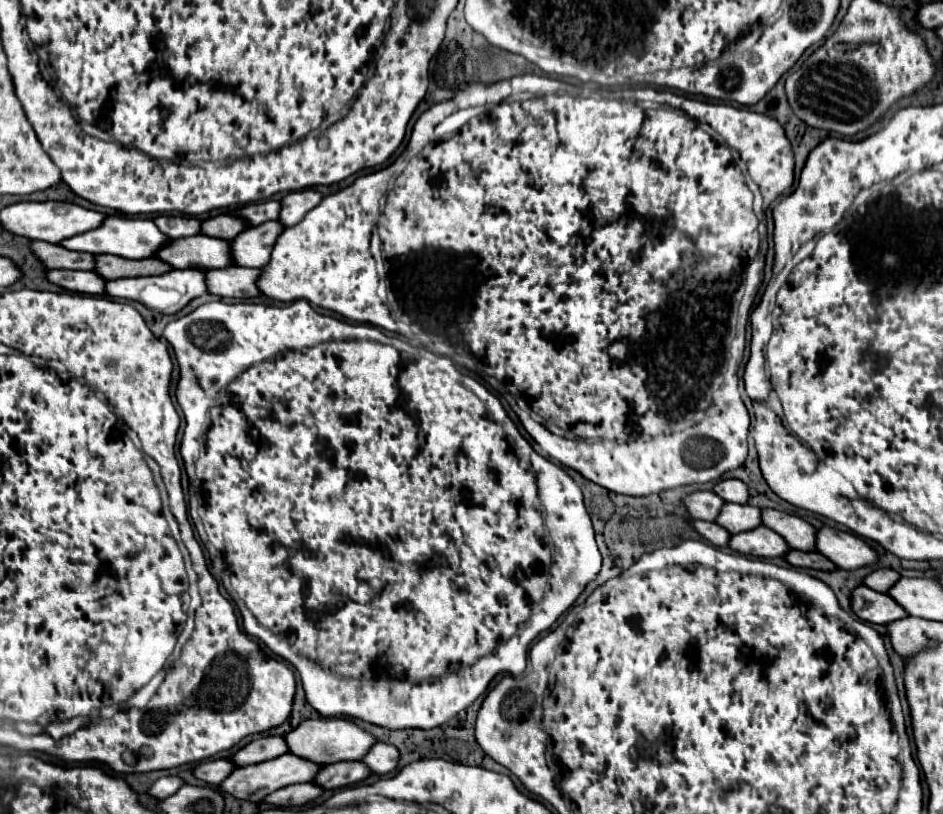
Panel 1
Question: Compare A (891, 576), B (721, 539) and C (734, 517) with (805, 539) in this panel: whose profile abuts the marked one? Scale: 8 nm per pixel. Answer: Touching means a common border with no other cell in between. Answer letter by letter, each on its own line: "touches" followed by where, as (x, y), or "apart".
A: apart
B: apart
C: touches (761, 518)

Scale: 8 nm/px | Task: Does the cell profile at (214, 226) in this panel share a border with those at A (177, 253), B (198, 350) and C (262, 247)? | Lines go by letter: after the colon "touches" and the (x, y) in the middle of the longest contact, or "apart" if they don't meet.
A: touches (216, 237)
B: apart
C: touches (241, 232)

